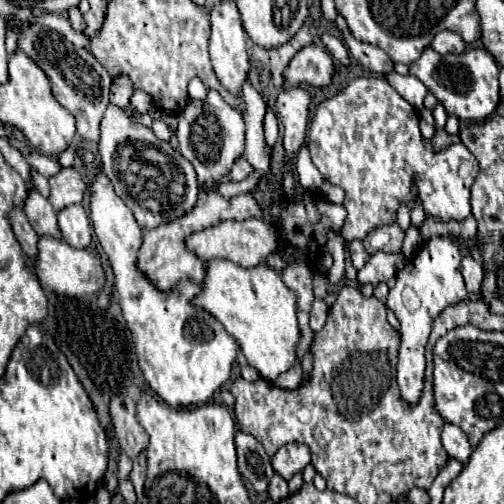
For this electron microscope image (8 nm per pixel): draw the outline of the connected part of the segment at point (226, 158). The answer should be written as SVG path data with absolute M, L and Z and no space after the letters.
M208 89L204 107L210 113L180 113L178 115L178 141L180 141L180 153L196 169L200 187L204 191L212 191L212 187L230 173L232 163L244 155L244 119L220 97L216 89Z

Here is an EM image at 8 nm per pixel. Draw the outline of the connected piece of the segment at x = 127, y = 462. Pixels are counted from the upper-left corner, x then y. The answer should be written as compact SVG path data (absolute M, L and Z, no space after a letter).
M120 451L120 457L118 457L118 479L120 481L126 479L130 475L130 471L132 471L132 459L124 451Z

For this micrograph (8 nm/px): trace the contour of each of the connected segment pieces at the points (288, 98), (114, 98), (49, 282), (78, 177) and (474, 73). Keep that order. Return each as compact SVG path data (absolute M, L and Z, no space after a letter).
M288 89L276 99L276 113L284 125L284 151L286 161L296 161L300 147L306 139L310 93L304 89Z
M124 73L116 75L112 79L112 89L110 89L110 101L122 109L130 109L136 117L140 115L132 105L130 105L130 99L132 99L132 81L128 81L128 77L124 77Z
M40 237L38 241L38 255L32 263L38 281L44 289L54 291L58 295L68 297L90 297L98 293L106 285L106 273L98 261L96 255L92 255L88 249L72 249L72 245L64 241L56 241L52 237Z
M66 167L62 169L56 177L50 179L52 185L52 195L50 195L50 203L56 211L80 203L84 199L84 195L88 193L88 177L78 173L74 167Z
M426 47L422 57L410 65L410 73L436 95L436 99L446 107L448 115L456 115L458 119L482 121L496 113L496 107L500 103L498 63L482 47L464 51L460 55L438 55Z

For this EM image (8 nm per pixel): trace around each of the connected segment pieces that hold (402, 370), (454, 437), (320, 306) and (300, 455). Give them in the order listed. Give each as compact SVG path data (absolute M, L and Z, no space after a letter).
M432 237L396 273L396 285L390 289L386 305L402 325L396 381L400 389L400 399L406 405L416 405L416 401L420 401L420 393L424 391L424 349L432 331L432 321L436 321L436 317L448 305L456 305L456 301L468 299L468 291L464 289L464 279L460 273L460 259L460 247L452 237Z
M444 423L444 429L442 429L442 445L446 449L446 453L454 459L458 459L460 463L468 463L470 459L470 453L472 453L472 447L468 443L468 437L464 435L464 431L456 425L448 425Z
M316 299L312 303L312 311L310 311L310 327L314 333L318 333L324 327L326 317L328 317L328 305L324 303L324 299Z
M288 443L278 449L278 453L272 457L272 467L278 475L282 475L286 481L292 479L296 473L304 471L304 467L310 463L310 449L302 443Z

